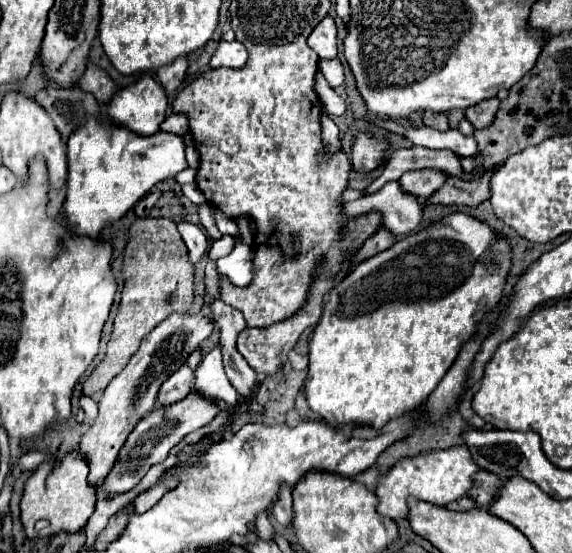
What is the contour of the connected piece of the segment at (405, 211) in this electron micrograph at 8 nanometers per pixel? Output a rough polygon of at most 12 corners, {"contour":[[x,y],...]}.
{"contour":[[399,182],[342,205],[355,217],[377,210],[395,236],[411,234],[421,220],[417,198]]}

